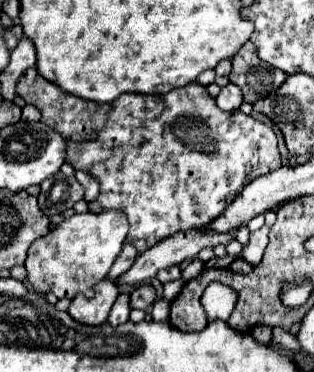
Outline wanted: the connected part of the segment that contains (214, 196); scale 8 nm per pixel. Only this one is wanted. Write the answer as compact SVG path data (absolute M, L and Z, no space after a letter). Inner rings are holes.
M34 68L26 70L20 80L16 94L26 100L26 104L36 106L42 112L42 122L62 132L68 140L68 156L76 170L84 170L100 180L100 194L94 202L90 202L90 210L96 214L118 210L124 212L130 222L130 238L128 244L134 244L138 254L152 248L162 238L190 228L204 228L210 220L218 218L230 202L242 192L250 180L274 172L282 166L282 158L278 152L278 136L264 122L254 120L252 116L242 114L240 110L226 112L216 106L214 98L208 94L206 86L192 82L186 88L174 90L174 106L166 104L166 98L156 98L158 110L148 110L146 98L142 94L122 94L118 100L110 104L98 104L90 100L82 100L78 96L62 92L56 84L50 84ZM72 134L86 136L84 142L72 142Z

